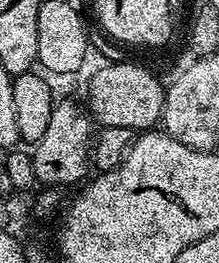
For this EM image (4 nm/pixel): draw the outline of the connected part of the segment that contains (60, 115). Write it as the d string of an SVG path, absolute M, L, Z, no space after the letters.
M70 100L57 101L53 105L45 133L38 143L33 145L30 152L37 183L48 188L55 187L54 184L72 186L77 183L76 185L79 185L89 175L88 164L90 168L93 136L91 117L81 105L79 107Z

